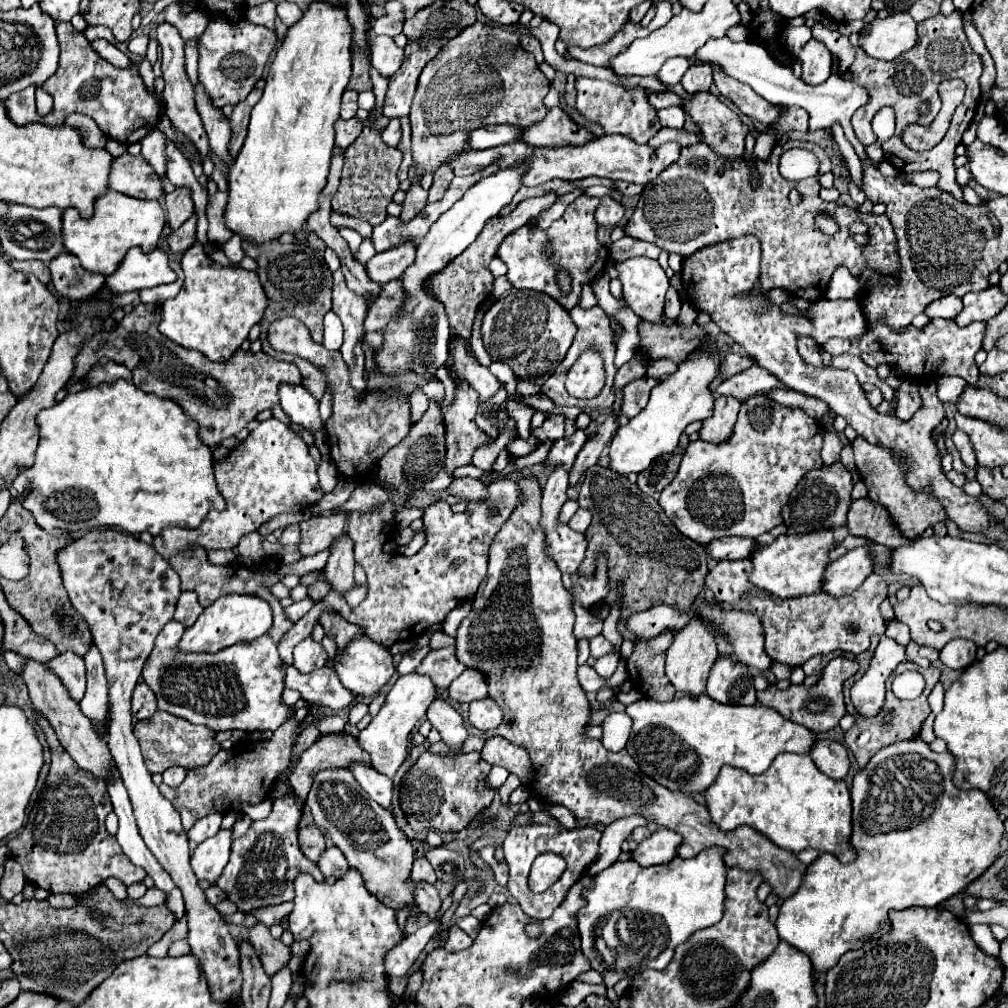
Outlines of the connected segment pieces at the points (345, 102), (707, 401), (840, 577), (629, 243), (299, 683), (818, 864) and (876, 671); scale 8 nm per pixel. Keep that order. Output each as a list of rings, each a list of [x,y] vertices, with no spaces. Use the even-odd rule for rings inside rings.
[[[350,89],[344,91],[344,95],[342,95],[342,111],[340,111],[342,119],[352,119],[356,115],[356,109],[358,109],[356,97],[358,97],[356,91],[350,91]]]
[[[692,353],[684,363],[680,363],[676,373],[672,373],[660,385],[656,385],[642,413],[630,419],[628,425],[622,425],[616,437],[612,439],[608,451],[610,469],[622,475],[642,473],[644,469],[650,467],[650,463],[656,457],[664,453],[672,453],[678,447],[678,439],[684,433],[688,423],[704,421],[712,417],[714,399],[712,399],[712,391],[708,389],[708,383],[716,377],[718,367],[720,367],[718,355]]]
[[[858,547],[836,559],[828,565],[828,573],[824,573],[824,589],[822,593],[842,597],[856,591],[864,579],[872,573],[872,557],[868,547]]]
[[[622,237],[620,241],[610,245],[610,257],[614,261],[624,261],[624,259],[630,259],[630,257],[640,257],[640,255],[650,257],[650,259],[658,259],[660,253],[662,253],[660,247],[632,239],[632,237]]]
[[[284,665],[284,671],[286,671],[286,679],[284,679],[286,687],[300,691],[304,699],[314,701],[318,705],[330,709],[344,709],[352,705],[356,699],[356,693],[348,691],[328,665],[308,675],[302,675],[292,665]]]
[[[918,737],[880,749],[872,761],[854,775],[850,791],[854,809],[850,849],[856,853],[856,859],[842,864],[835,855],[822,853],[808,865],[800,889],[782,903],[776,919],[778,937],[796,949],[802,949],[802,953],[814,961],[814,973],[832,969],[844,953],[860,949],[866,941],[888,933],[888,911],[914,905],[938,907],[946,899],[958,895],[994,863],[1000,853],[1004,825],[990,807],[988,797],[976,789],[956,789],[952,773],[954,757],[930,751]],[[886,801],[892,805],[892,815],[886,815]]]
[[[882,635],[868,671],[852,685],[850,699],[864,717],[874,717],[884,705],[884,683],[888,675],[906,661],[906,647]]]

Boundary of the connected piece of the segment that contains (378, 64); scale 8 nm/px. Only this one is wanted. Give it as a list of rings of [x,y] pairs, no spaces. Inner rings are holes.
[[[374,37],[374,41],[370,43],[370,57],[372,57],[372,67],[384,75],[390,77],[394,75],[404,59],[404,51],[392,41],[392,37]]]

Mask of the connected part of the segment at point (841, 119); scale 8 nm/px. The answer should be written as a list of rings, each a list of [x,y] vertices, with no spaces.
[[[728,37],[708,41],[704,47],[700,47],[696,51],[696,57],[702,59],[702,61],[712,61],[712,63],[720,65],[730,77],[748,83],[760,97],[764,97],[772,105],[781,104],[783,106],[796,106],[806,109],[809,115],[810,131],[818,131],[818,129],[830,127],[834,122],[839,122],[846,138],[853,145],[860,160],[877,167],[879,166],[880,163],[873,161],[865,153],[863,144],[857,139],[851,126],[850,119],[854,115],[854,111],[868,103],[866,89],[860,87],[856,81],[848,81],[848,79],[842,79],[838,73],[832,73],[824,85],[808,85],[802,79],[796,79],[792,69],[786,69],[786,67],[778,65],[776,61],[772,61],[772,57],[766,53],[766,49],[762,45],[750,43],[750,41],[734,43]]]

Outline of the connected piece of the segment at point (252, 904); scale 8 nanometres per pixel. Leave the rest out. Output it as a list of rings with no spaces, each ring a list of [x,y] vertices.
[[[288,785],[286,795],[274,801],[270,815],[262,821],[254,821],[250,829],[232,843],[230,861],[224,867],[220,879],[216,881],[216,887],[220,887],[226,893],[226,897],[232,903],[236,903],[238,911],[246,915],[244,919],[246,929],[258,923],[258,919],[252,915],[254,909],[280,905],[284,901],[294,899],[292,883],[298,873],[306,871],[312,877],[316,877],[316,881],[324,881],[316,863],[308,861],[298,847],[298,821],[302,817],[302,809],[304,809],[304,801],[296,801],[296,795]]]

